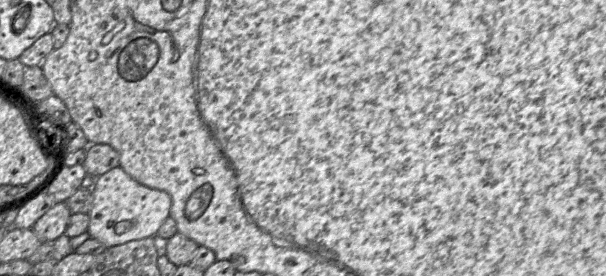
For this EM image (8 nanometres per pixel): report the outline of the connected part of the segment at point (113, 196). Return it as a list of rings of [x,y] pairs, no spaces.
[[[120,166],[96,178],[92,194],[93,204],[88,213],[90,221],[87,232],[106,247],[154,237],[170,213],[171,197],[168,193],[140,184]]]

